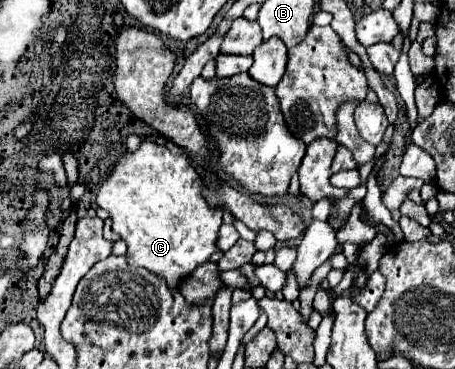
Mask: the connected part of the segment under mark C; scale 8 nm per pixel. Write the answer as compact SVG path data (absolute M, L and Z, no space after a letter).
M142 141L140 147L130 153L122 153L112 173L100 183L96 193L96 203L110 213L112 229L128 245L128 263L146 267L148 271L162 277L170 289L178 289L180 281L192 273L200 263L206 263L212 253L216 253L216 237L222 225L222 211L208 207L202 197L204 183L200 175L190 167L188 159L172 153L166 145L156 145L152 141Z

